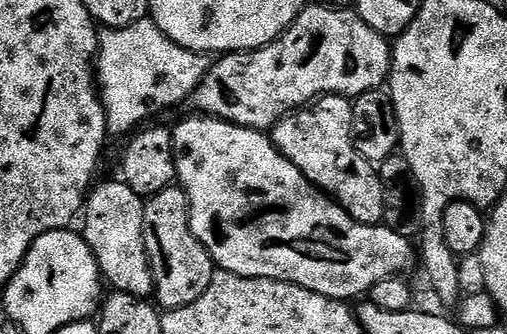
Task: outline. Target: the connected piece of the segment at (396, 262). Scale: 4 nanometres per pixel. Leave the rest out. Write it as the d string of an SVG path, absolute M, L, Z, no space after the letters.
M197 117L198 119L186 119L177 128L173 128L174 137L174 174L176 176L177 186L182 188L186 195L186 200L190 206L190 228L196 238L208 249L208 253L214 258L215 268L236 273L240 277L249 279L278 279L281 283L295 283L297 287L308 289L312 293L320 293L329 299L339 301L357 300L365 296L380 281L405 276L406 270L414 263L414 251L410 248L411 240L404 235L395 235L385 233L386 235L374 235L375 228L369 223L358 223L355 219L340 216L340 208L329 195L318 190L314 184L308 182L304 173L288 161L279 153L278 148L274 146L269 134L253 131L247 127L237 127L235 123L226 123L223 119L217 117Z

